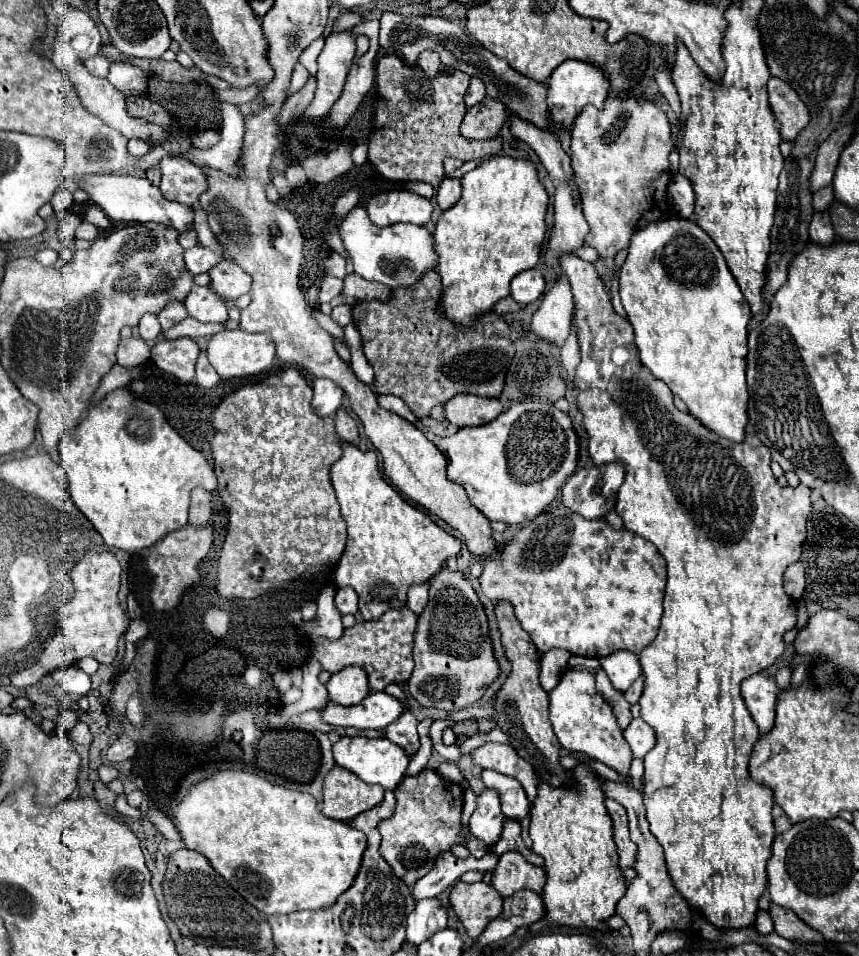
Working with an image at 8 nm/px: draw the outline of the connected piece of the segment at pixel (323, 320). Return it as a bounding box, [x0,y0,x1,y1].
[314,313,346,345]

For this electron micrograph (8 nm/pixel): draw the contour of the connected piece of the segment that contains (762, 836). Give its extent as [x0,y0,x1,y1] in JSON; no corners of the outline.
[560,254,812,929]

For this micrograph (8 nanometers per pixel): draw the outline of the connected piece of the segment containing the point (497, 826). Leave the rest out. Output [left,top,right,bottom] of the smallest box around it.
[470,789,504,847]

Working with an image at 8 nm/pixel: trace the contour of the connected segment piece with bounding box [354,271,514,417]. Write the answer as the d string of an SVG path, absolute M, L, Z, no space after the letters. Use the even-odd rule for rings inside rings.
M430 271L430 273L426 273L426 275L422 277L422 281L418 281L414 287L410 287L410 289L394 289L392 299L386 301L386 303L374 299L374 301L360 301L360 303L354 305L354 323L356 323L356 327L358 327L358 331L360 331L360 335L362 335L364 355L366 355L368 363L372 365L372 369L374 369L374 373L376 373L374 391L376 391L378 395L390 393L390 395L396 395L396 397L402 397L416 417L426 417L432 407L444 405L448 399L452 399L452 397L458 395L458 393L470 393L470 395L480 395L480 397L486 397L486 393L492 393L492 397L500 397L502 387L504 387L504 379L506 379L506 373L508 373L508 367L510 367L512 357L514 357L514 343L512 343L512 339L510 339L510 327L508 327L508 323L504 321L502 315L490 311L490 313L480 315L474 325L470 325L470 327L460 327L458 323L452 323L450 319L444 319L444 315L440 315L440 311L438 311L438 301L440 301L440 297L442 297L440 275L438 275L436 271ZM440 337L446 337L446 349L440 349L440 347L438 347Z

